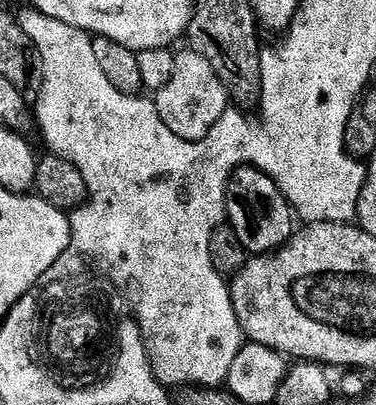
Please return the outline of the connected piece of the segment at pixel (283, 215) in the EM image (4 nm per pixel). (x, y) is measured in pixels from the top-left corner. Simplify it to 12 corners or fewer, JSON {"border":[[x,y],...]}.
{"border":[[234,175],[229,227],[250,254],[296,235],[296,213],[270,176]]}

